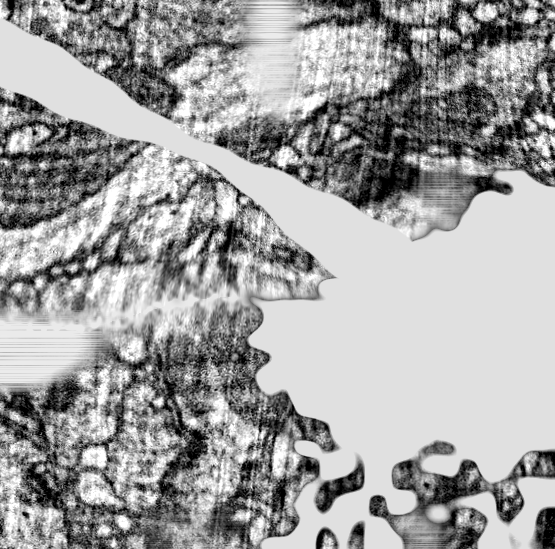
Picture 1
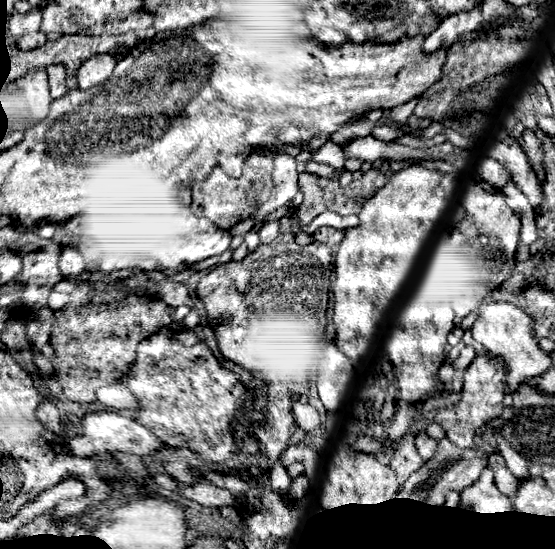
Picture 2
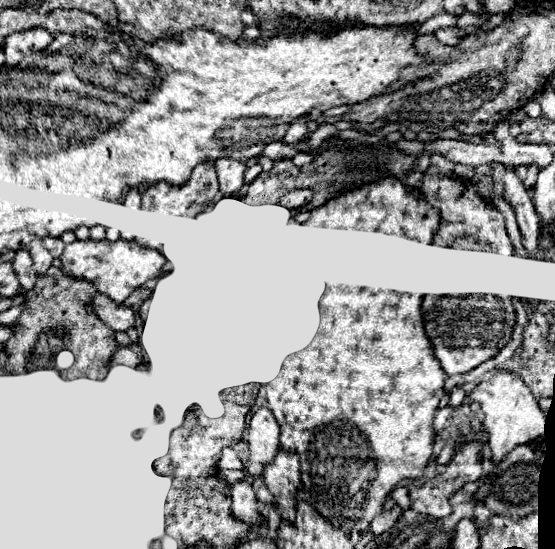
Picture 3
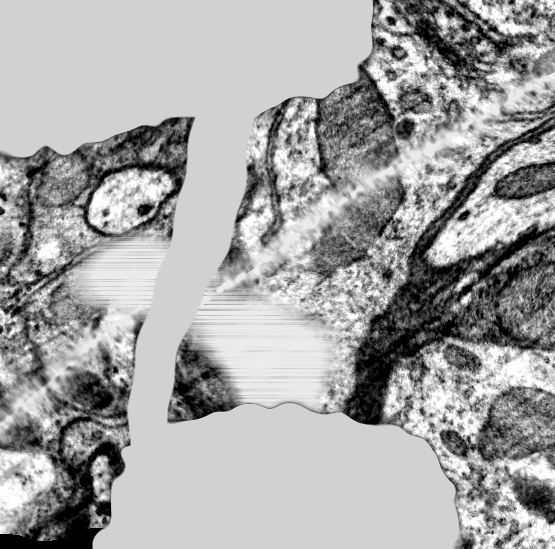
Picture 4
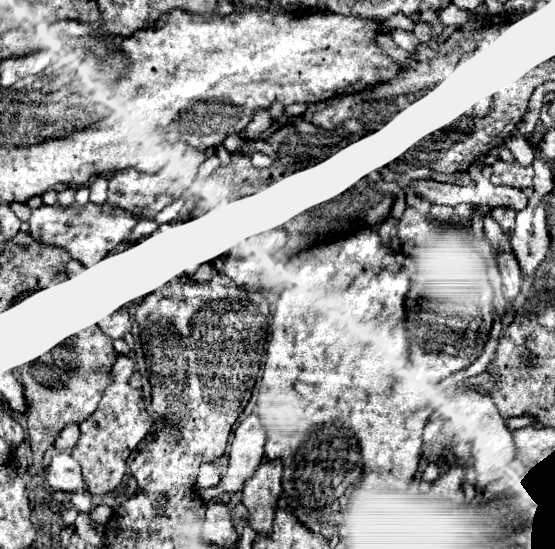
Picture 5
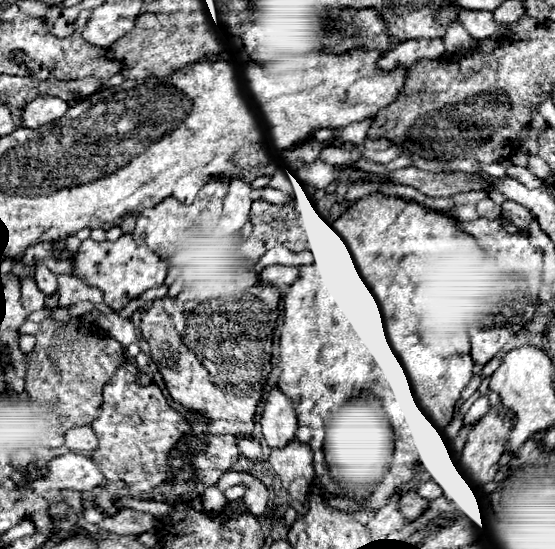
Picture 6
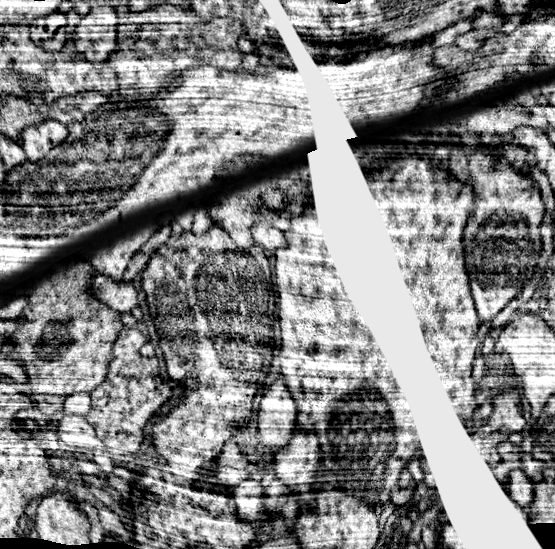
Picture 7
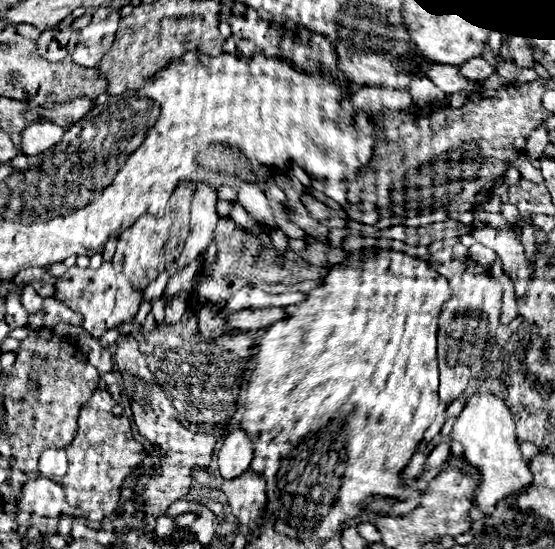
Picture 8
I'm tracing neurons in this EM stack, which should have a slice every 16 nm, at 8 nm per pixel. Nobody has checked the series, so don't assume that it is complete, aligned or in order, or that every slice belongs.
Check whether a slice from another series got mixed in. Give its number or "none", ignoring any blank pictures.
4

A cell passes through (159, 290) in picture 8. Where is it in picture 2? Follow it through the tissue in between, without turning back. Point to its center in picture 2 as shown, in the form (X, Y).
(244, 227)

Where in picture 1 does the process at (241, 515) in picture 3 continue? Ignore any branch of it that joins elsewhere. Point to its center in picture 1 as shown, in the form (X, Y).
(259, 531)

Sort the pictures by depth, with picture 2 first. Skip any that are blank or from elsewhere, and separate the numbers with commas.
2, 6, 8, 1, 7, 3, 5

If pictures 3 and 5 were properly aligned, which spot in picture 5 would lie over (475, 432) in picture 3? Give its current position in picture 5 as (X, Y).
(460, 455)

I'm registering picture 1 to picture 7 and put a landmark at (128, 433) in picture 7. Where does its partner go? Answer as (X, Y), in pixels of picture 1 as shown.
(146, 487)

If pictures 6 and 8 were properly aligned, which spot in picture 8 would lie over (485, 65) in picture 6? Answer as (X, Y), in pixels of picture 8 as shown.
(457, 118)

